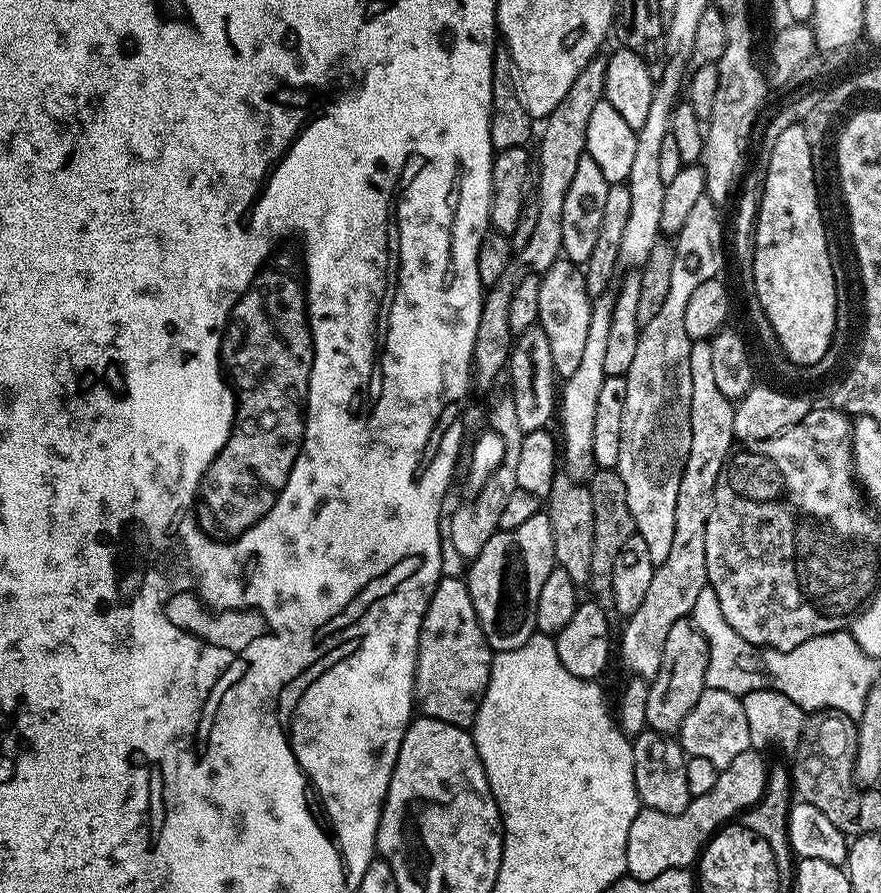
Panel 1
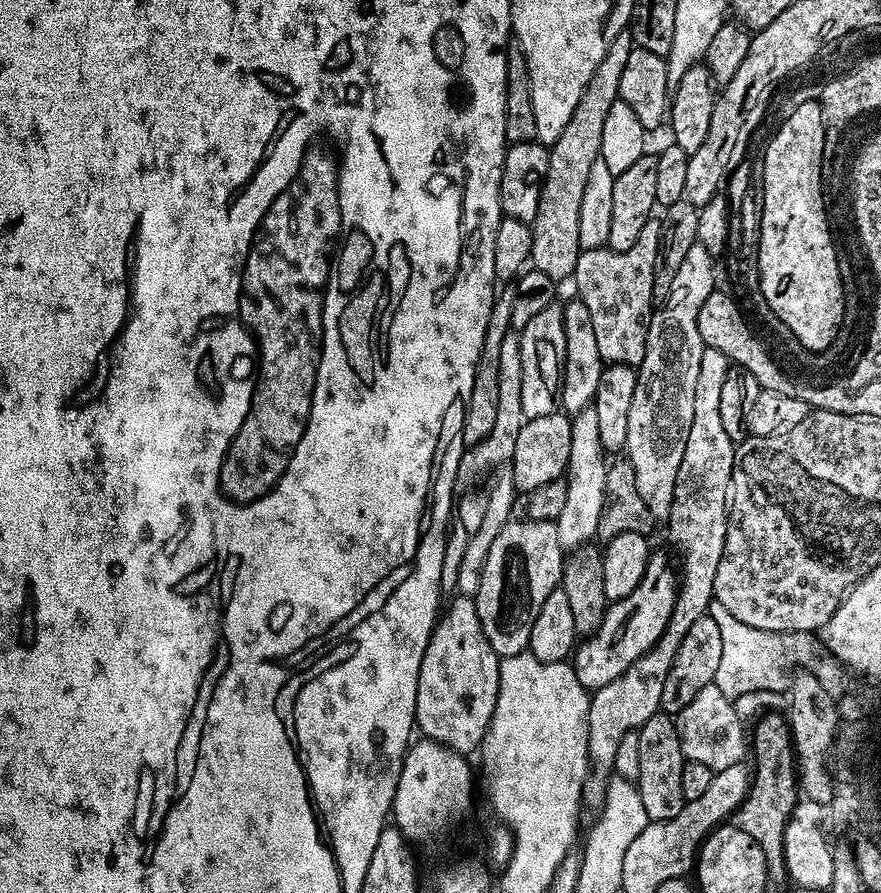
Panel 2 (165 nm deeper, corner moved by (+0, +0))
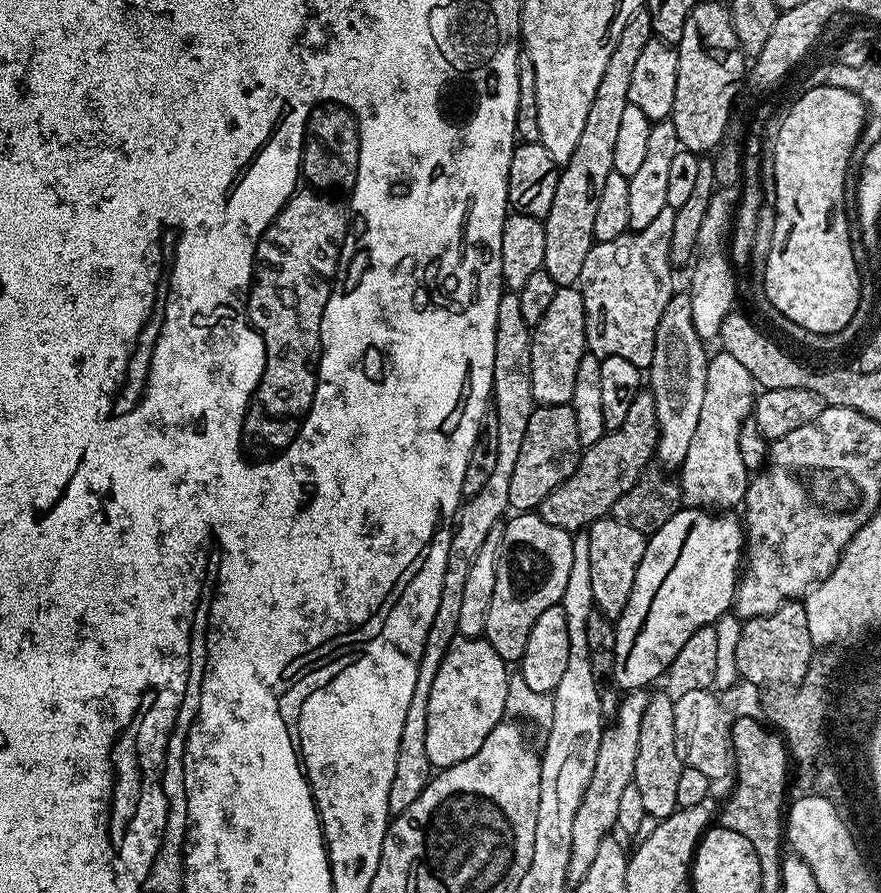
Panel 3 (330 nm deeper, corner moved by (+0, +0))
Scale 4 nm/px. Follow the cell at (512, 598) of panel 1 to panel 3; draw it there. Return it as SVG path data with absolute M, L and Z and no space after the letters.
M535 511L521 512L513 517L512 521L509 519L503 525L504 537L500 543L498 574L494 578L494 598L490 598L490 610L486 614L483 634L483 639L488 640L490 646L494 646L494 650L506 662L521 660L526 650L526 638L530 638L530 630L534 622L538 622L538 614L560 603L577 550L577 545L572 544L573 533L562 530L558 526L550 526L550 522L546 522Z

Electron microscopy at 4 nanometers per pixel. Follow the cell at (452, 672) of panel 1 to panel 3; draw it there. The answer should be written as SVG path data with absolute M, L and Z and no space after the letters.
M460 636L452 641L451 646L446 650L446 654L442 658L442 664L438 666L438 674L434 677L434 686L430 686L430 702L426 705L426 758L429 765L433 769L443 770L452 768L458 762L464 762L466 758L470 758L482 750L482 742L486 742L486 738L490 734L490 730L494 730L494 726L498 726L506 716L506 694L508 693L508 677L510 675L509 665L494 650L494 646L490 646L490 642L483 638L474 636Z

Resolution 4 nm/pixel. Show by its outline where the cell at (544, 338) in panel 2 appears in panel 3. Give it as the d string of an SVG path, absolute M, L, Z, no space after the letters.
M557 287L552 305L547 308L542 322L532 328L530 386L534 386L537 405L571 404L574 378L578 378L578 366L586 355L587 342L586 310L579 287Z

